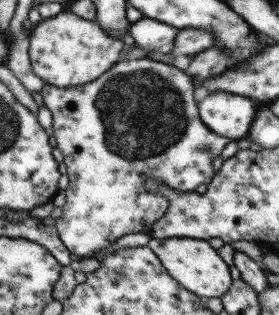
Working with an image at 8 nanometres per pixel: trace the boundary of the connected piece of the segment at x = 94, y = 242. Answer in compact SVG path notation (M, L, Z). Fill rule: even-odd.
M147 57L115 62L104 74L83 85L57 87L43 83L37 98L51 112L53 147L62 153L68 176L62 216L55 220L55 227L68 252L81 258L94 256L124 234L148 233L151 224L166 213L166 197L147 191L146 179L162 181L177 192L192 192L196 186L210 183L215 174L212 160L231 142L214 134L199 118L192 98L192 77Z

